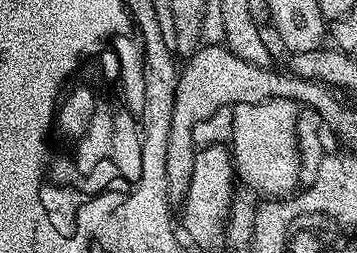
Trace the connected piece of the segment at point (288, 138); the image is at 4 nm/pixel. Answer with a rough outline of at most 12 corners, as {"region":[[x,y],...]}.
{"region":[[298,103],[231,107],[232,166],[279,199],[297,177]]}

